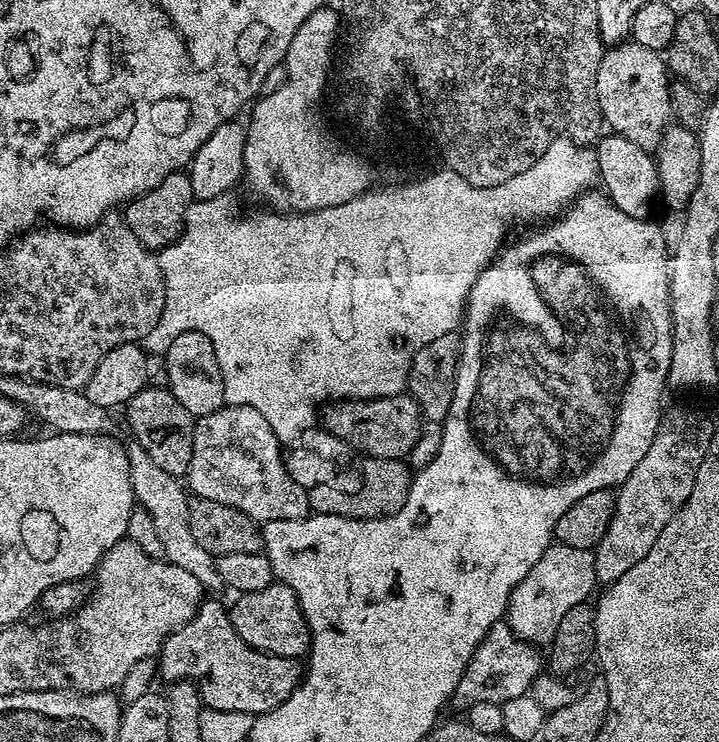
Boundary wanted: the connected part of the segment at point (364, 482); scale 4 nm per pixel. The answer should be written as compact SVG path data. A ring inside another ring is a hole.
M377 456L367 457L363 461L364 465L359 465L358 471L361 475L360 485L358 486L358 490L354 490L353 492L343 492L342 489L337 488L335 484L323 484L322 486L314 486L313 488L308 489L308 507L315 514L330 514L331 516L345 516L346 518L358 518L359 520L376 520L380 516L392 516L401 506L406 502L406 498L408 497L408 491L410 490L410 486L412 485L412 478L414 475L413 469L409 467L404 460L387 460L386 458L378 458Z

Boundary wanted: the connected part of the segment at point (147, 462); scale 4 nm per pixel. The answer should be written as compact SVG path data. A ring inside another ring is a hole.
M132 442L127 445L128 461L130 462L130 482L136 495L136 503L145 508L154 518L154 526L158 529L158 539L162 542L164 559L174 566L182 566L189 574L194 574L205 590L221 587L220 575L216 569L216 561L202 546L194 542L194 534L190 534L189 493L185 485L177 477L166 474L162 466L154 463L154 458L146 454L144 447Z

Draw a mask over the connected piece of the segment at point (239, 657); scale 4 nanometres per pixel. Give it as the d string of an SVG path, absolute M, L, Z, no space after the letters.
M211 598L201 603L190 622L165 638L158 653L159 660L160 672L168 682L190 682L196 687L204 708L245 712L253 718L282 706L302 679L299 659L259 652L242 642L225 605L223 608Z

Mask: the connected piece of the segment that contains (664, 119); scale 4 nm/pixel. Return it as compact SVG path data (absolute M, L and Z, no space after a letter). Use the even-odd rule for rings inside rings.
M621 42L609 47L598 66L598 82L596 83L598 106L605 125L608 124L613 133L630 138L630 142L638 142L638 146L655 150L660 146L660 139L673 123L672 99L670 98L670 73L665 57L654 50L646 50L646 46L638 46L631 42Z

